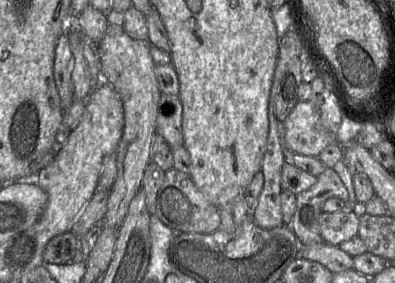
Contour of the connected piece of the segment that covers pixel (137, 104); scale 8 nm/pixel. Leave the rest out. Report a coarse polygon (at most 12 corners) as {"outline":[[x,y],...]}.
{"outline":[[109,26],[103,82],[123,102],[117,176],[100,227],[120,228],[141,189],[160,91],[150,43]]}

